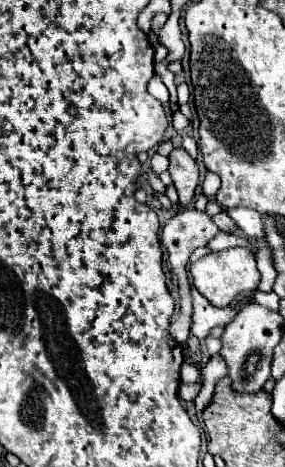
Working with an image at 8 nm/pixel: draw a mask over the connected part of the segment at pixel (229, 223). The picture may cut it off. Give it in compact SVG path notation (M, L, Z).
M222 211L222 213L214 215L214 217L212 217L212 221L216 223L216 227L218 227L222 233L232 233L232 231L236 229L236 223L226 215L226 211Z

